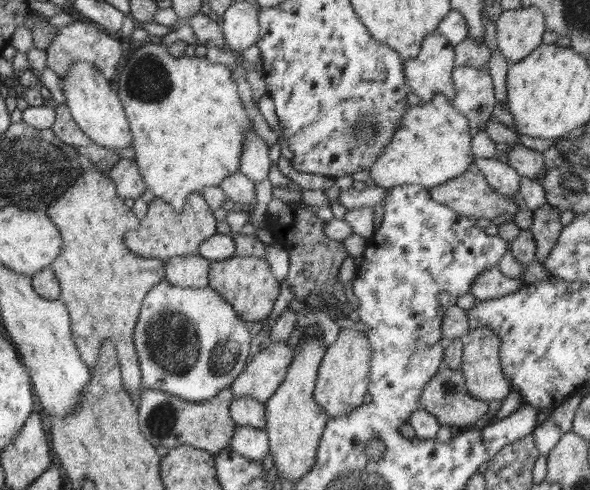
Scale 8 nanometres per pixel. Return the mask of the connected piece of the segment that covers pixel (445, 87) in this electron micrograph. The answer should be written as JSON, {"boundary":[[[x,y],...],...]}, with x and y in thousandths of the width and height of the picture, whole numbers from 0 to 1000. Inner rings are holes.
{"boundary":[[[741,63],[717,78],[710,112],[683,122],[688,173],[714,208],[729,206],[734,192],[753,192],[761,204],[771,200],[769,139],[771,98]]]}

